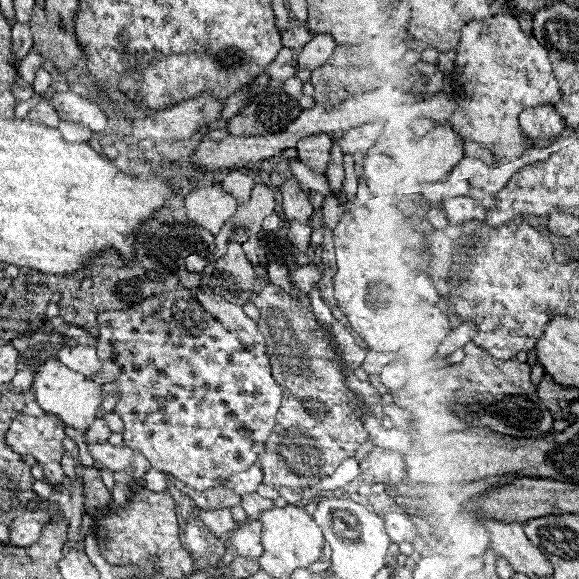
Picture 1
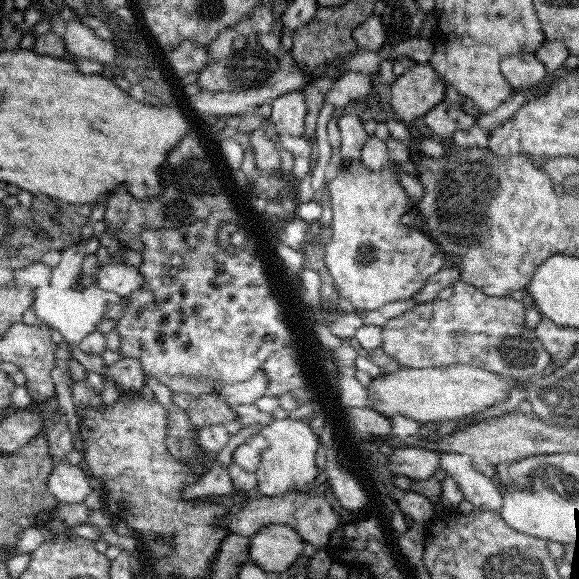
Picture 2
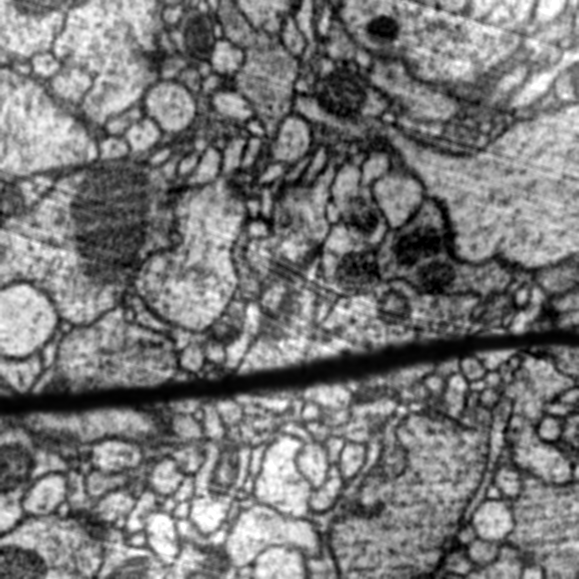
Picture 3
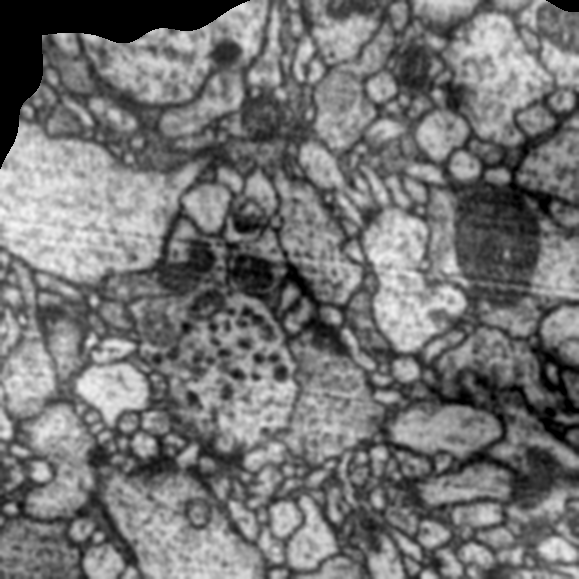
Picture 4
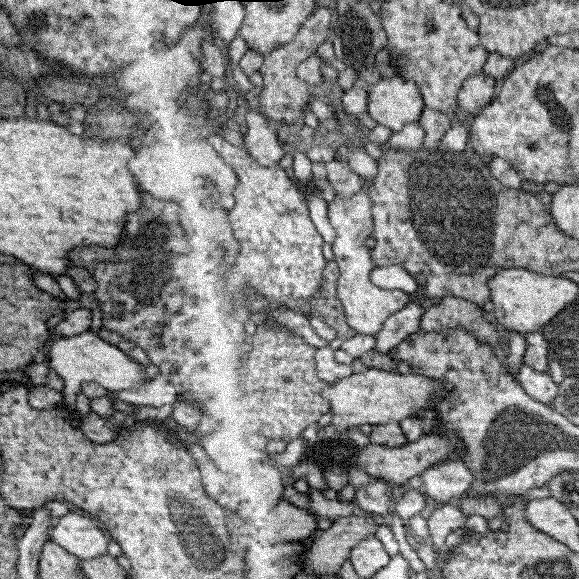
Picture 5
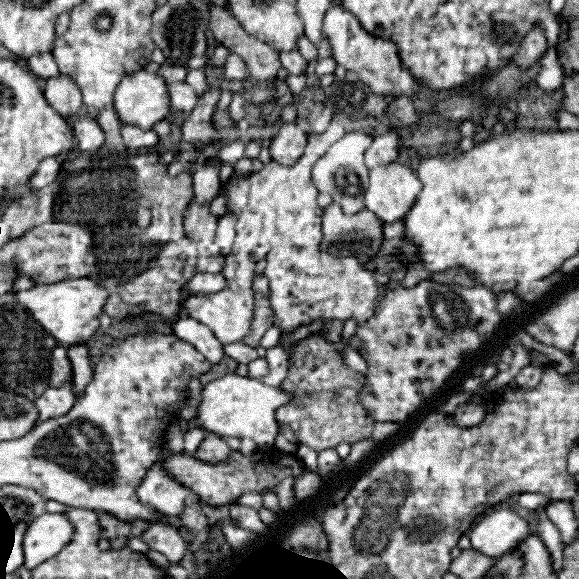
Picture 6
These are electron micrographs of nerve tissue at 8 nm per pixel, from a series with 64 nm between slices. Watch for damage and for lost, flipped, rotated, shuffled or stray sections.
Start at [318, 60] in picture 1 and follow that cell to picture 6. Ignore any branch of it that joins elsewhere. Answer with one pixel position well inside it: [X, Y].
[296, 65]

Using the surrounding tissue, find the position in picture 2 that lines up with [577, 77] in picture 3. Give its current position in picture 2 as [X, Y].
[38, 32]

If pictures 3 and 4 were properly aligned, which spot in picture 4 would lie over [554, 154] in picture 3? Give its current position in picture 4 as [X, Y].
[53, 170]

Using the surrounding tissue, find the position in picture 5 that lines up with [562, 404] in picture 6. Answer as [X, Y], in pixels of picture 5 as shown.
[8, 420]

